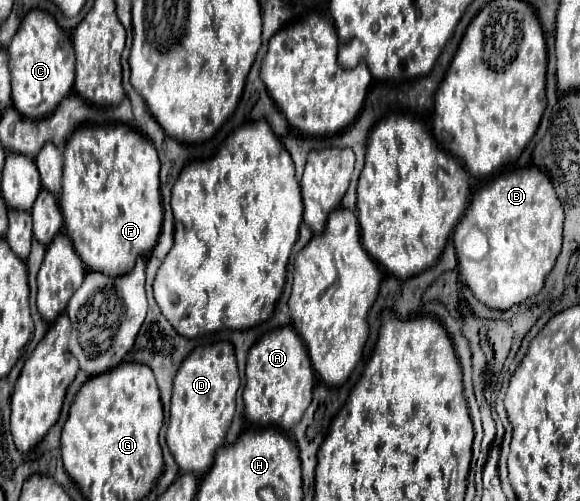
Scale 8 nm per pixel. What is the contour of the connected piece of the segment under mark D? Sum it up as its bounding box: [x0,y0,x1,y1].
[166,342,238,476]

